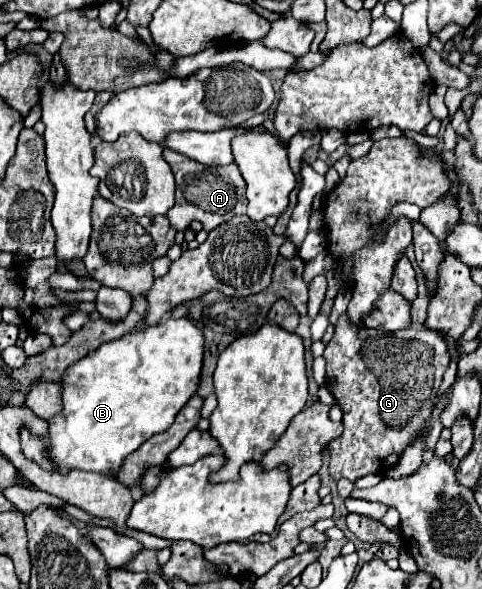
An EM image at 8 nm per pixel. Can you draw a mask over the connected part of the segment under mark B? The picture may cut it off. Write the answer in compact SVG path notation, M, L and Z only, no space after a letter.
M169 318L167 322L133 330L119 340L101 344L97 350L67 368L63 376L63 412L49 422L47 448L39 438L29 436L27 430L21 432L25 456L43 468L87 470L115 478L123 460L147 438L165 432L173 424L177 412L197 392L203 368L203 350L205 336L189 318Z

